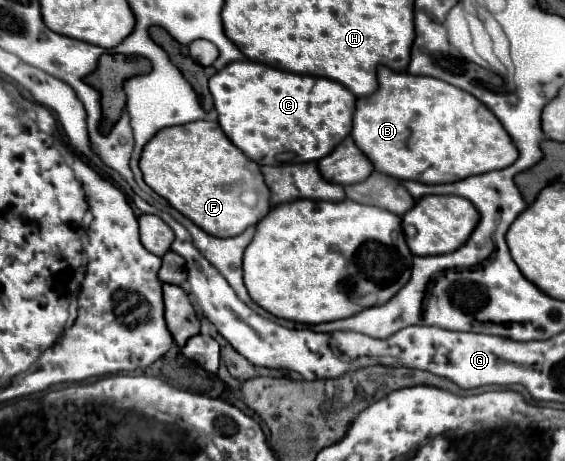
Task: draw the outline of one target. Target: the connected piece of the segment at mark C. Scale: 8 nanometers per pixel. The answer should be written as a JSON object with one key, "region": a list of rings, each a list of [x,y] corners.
{"region":[[[253,60],[227,64],[209,80],[209,90],[227,138],[259,164],[279,164],[281,152],[293,152],[301,162],[321,160],[349,136],[357,100],[335,80],[301,76]]]}

